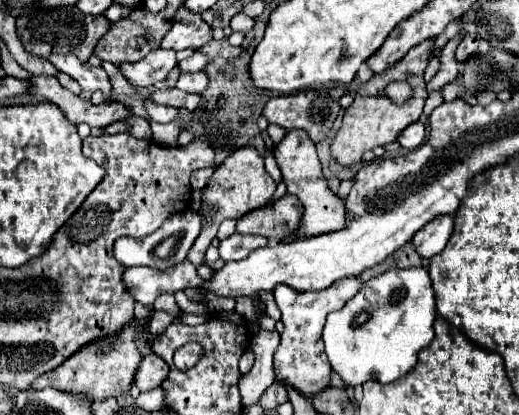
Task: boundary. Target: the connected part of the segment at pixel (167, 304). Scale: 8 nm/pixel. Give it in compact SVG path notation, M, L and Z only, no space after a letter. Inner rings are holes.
M161 295L152 304L154 310L165 310L173 315L179 314L179 307L176 304L174 295Z

